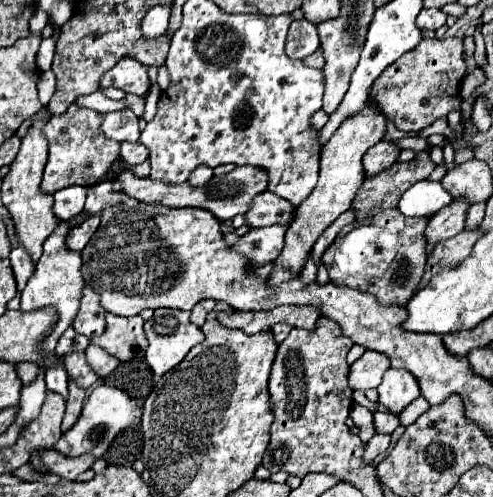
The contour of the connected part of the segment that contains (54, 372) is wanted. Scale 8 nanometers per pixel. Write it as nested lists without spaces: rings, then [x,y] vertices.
[[[58,360],[56,366],[46,370],[46,386],[48,386],[48,390],[58,392],[64,398],[68,398],[68,376],[66,376],[62,360]]]

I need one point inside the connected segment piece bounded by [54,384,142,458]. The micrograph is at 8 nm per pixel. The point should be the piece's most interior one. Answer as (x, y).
(109, 411)

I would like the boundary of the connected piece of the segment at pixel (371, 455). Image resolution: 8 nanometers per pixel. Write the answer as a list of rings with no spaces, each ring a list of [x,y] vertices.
[[[374,434],[374,438],[366,444],[366,460],[374,460],[380,452],[386,452],[390,446],[390,434]]]

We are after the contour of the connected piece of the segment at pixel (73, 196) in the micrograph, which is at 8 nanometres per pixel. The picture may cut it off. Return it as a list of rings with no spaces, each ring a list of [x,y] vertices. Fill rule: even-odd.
[[[68,186],[54,194],[54,214],[60,220],[70,220],[72,216],[84,210],[86,202],[86,186]]]

